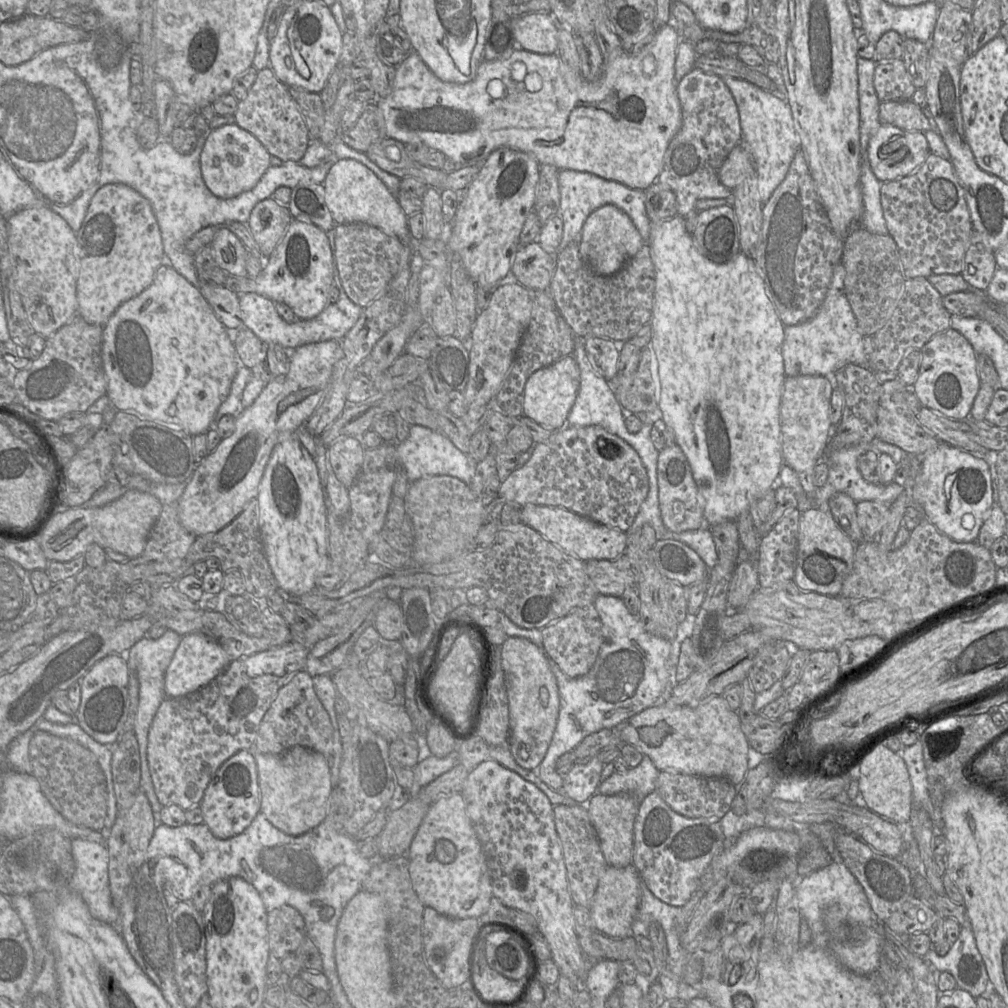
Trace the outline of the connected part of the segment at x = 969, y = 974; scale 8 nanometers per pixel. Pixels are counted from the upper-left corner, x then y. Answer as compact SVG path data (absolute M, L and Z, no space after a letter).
M961 927L958 939L945 955L938 955L932 946L924 957L935 971L952 974L957 988L967 991L974 998L985 994L990 988L986 966L970 927Z

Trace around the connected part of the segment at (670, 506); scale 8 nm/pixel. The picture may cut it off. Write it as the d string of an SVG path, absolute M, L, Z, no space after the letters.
M676 443L665 446L657 461L658 502L665 527L675 533L696 530L705 525L703 504L688 460Z

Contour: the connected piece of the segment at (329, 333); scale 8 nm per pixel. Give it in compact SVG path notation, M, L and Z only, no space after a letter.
M335 229L328 231L326 234L332 254L333 284L339 290L339 298L335 303L328 304L318 316L309 320L297 320L294 323L287 323L277 313L275 302L271 299L256 293L237 294L239 307L243 314L244 327L250 329L264 343L274 343L282 346L289 359L294 349L299 346L328 340L341 341L355 325L363 311L362 307L350 300L341 284L335 248Z

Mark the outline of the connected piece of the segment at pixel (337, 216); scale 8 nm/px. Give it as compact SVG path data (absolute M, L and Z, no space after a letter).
M354 159L338 160L323 183L325 201L335 224L365 223L403 242L410 239L408 218L384 183L369 168Z

